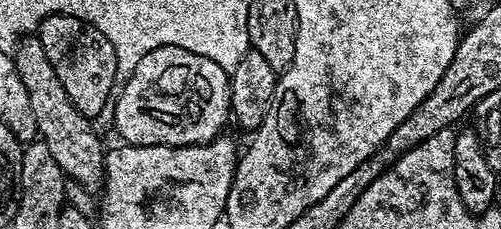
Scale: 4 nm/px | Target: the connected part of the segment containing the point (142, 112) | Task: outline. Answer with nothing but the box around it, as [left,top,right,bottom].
[115,48,230,146]

